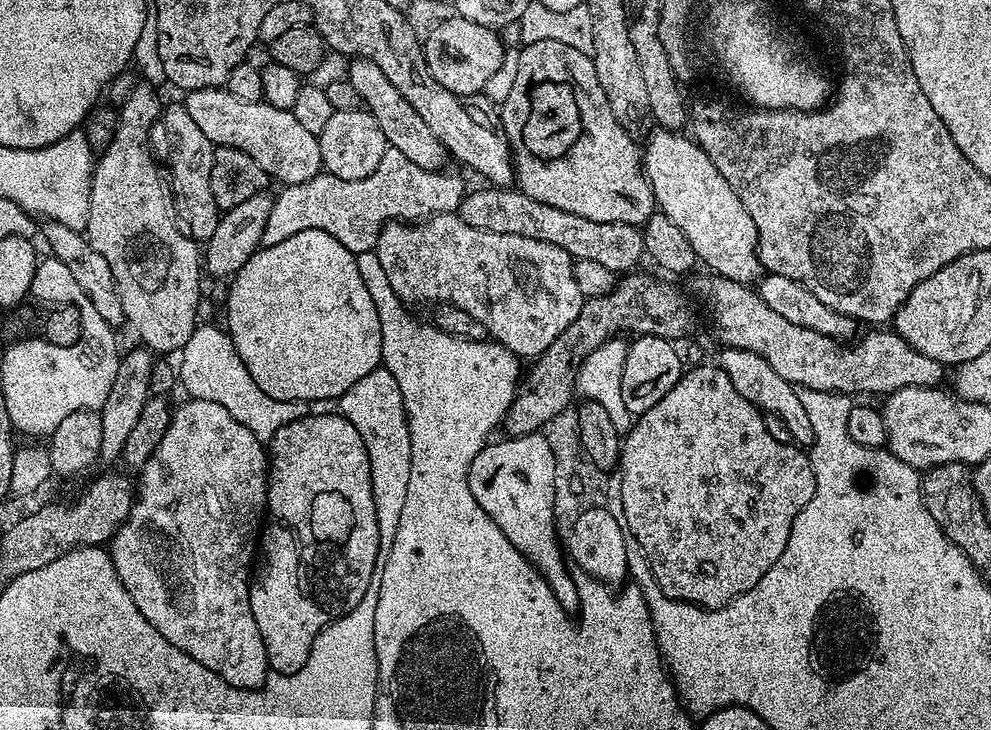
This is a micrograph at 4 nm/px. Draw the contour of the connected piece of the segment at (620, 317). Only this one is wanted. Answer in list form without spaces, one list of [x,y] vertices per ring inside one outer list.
[[[621,275],[610,294],[587,297],[578,318],[574,318],[574,322],[570,322],[570,326],[566,326],[566,330],[562,330],[562,334],[554,338],[554,342],[550,342],[548,349],[533,363],[536,365],[532,373],[523,377],[504,418],[502,428],[508,436],[540,432],[544,424],[567,409],[572,404],[580,365],[606,341],[623,337],[623,332],[632,332],[636,336],[660,336],[671,341],[687,337],[692,332],[691,328],[696,324],[693,301],[687,295],[684,297],[674,285],[656,276],[636,275]]]

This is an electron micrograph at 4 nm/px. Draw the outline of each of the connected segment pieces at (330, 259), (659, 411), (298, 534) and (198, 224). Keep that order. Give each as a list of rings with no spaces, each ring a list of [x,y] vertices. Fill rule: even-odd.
[[[302,230],[298,234],[290,234],[286,242],[278,242],[274,246],[257,248],[254,255],[248,259],[246,266],[238,270],[236,275],[231,277],[232,289],[228,292],[228,324],[226,331],[233,340],[234,348],[238,352],[239,358],[245,363],[246,369],[257,382],[259,389],[264,390],[270,397],[282,400],[304,400],[314,402],[314,400],[335,401],[358,378],[366,378],[370,370],[381,367],[382,361],[382,326],[378,318],[378,310],[374,306],[374,298],[370,298],[370,290],[366,290],[366,282],[362,282],[362,274],[358,274],[357,253],[346,250],[334,234],[326,234],[326,230]]]
[[[705,362],[696,368],[689,368],[681,375],[679,382],[673,386],[665,396],[650,410],[635,417],[632,428],[623,437],[620,449],[620,462],[618,475],[622,482],[623,509],[626,510],[626,521],[629,527],[628,536],[633,541],[640,543],[644,556],[648,559],[648,568],[651,579],[658,582],[662,594],[666,594],[672,600],[678,600],[686,604],[696,604],[699,608],[713,609],[725,608],[736,597],[746,594],[782,558],[782,550],[786,550],[786,542],[792,533],[794,518],[802,514],[802,510],[814,498],[814,470],[809,453],[803,447],[795,443],[774,442],[766,430],[764,421],[765,413],[756,408],[738,390],[734,390],[734,382],[715,363]]]
[[[332,412],[309,414],[292,421],[270,439],[266,512],[270,520],[272,516],[272,525],[269,528],[267,525],[262,532],[264,565],[260,573],[258,568],[250,584],[250,610],[268,651],[268,667],[278,676],[292,676],[306,666],[314,638],[327,624],[362,602],[381,559],[372,493],[372,461],[366,454],[362,434],[354,430],[346,417]]]
[[[176,102],[163,109],[162,124],[164,120],[164,132],[168,135],[168,156],[172,159],[171,183],[180,187],[180,196],[184,201],[179,201],[178,208],[188,219],[186,231],[193,240],[206,242],[218,230],[222,210],[214,202],[214,194],[210,186],[210,170],[214,162],[214,145],[202,129],[186,114],[183,103]],[[184,211],[184,212],[183,212]]]

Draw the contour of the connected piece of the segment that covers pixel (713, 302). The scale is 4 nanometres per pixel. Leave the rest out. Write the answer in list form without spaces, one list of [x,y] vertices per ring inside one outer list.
[[[715,274],[703,275],[691,277],[691,295],[704,303],[721,345],[724,348],[750,350],[750,354],[766,358],[766,362],[770,362],[773,370],[782,374],[786,382],[801,388],[841,394],[887,394],[910,387],[935,388],[946,372],[945,365],[914,350],[914,346],[907,344],[894,330],[868,330],[864,337],[861,335],[855,342],[841,342],[833,336],[818,334],[818,330],[813,328],[794,326],[794,322],[782,318],[782,314],[770,310],[755,287]]]

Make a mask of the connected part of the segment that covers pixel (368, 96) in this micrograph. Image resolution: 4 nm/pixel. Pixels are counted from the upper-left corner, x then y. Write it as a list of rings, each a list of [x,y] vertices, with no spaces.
[[[356,58],[349,64],[352,65],[346,72],[346,79],[361,96],[363,107],[372,115],[374,122],[378,122],[378,126],[382,126],[382,134],[386,134],[389,148],[406,154],[406,158],[410,162],[414,162],[414,166],[426,168],[431,172],[441,171],[445,167],[444,160],[449,159],[448,151],[444,149],[438,138],[434,138],[430,126],[426,126],[426,122],[422,122],[418,110],[414,110],[414,106],[410,106],[410,102],[406,102],[406,98],[402,98],[402,94],[398,94],[394,82],[390,82],[390,78],[386,78],[386,74],[382,74],[382,69],[374,66],[374,62]]]

